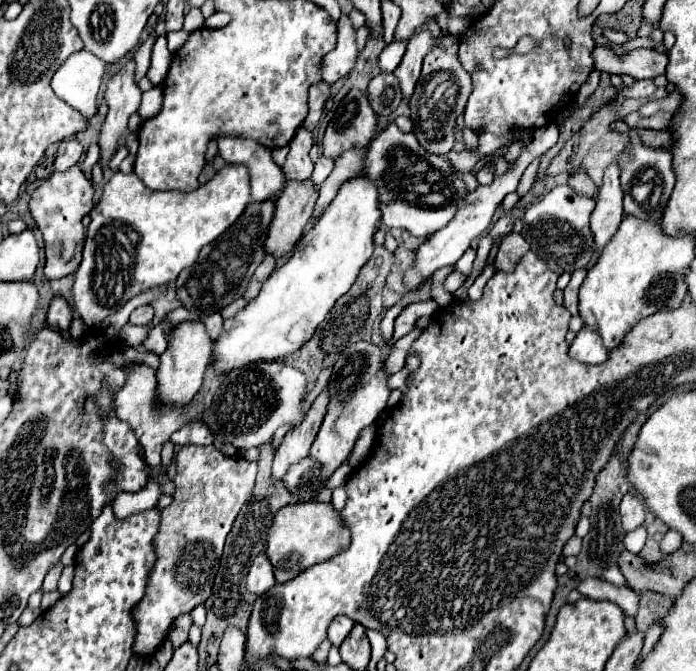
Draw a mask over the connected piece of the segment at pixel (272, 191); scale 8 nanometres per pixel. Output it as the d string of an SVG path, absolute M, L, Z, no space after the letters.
M217 137L217 145L219 155L227 163L241 163L249 167L253 201L265 201L281 193L285 177L273 163L271 149L249 137Z

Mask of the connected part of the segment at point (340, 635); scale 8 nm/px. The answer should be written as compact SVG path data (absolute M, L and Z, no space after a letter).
M339 615L339 617L335 617L333 621L331 621L331 625L329 625L329 641L331 641L331 645L335 645L335 647L339 647L341 645L341 641L349 635L349 631L353 629L353 621L347 617L347 615Z

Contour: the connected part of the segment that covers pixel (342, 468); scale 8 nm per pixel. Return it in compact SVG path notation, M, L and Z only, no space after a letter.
M345 461L345 463L341 463L341 465L335 469L335 473L329 477L327 487L329 487L329 489L335 489L337 485L345 483L345 481L351 477L351 473L353 473L353 467L351 467L347 461Z

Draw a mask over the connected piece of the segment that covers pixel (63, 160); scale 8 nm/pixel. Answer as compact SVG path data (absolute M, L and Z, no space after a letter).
M75 139L61 141L57 157L55 157L55 169L65 171L65 169L73 167L79 161L81 155L83 155L83 147L81 147L79 141L75 141Z

